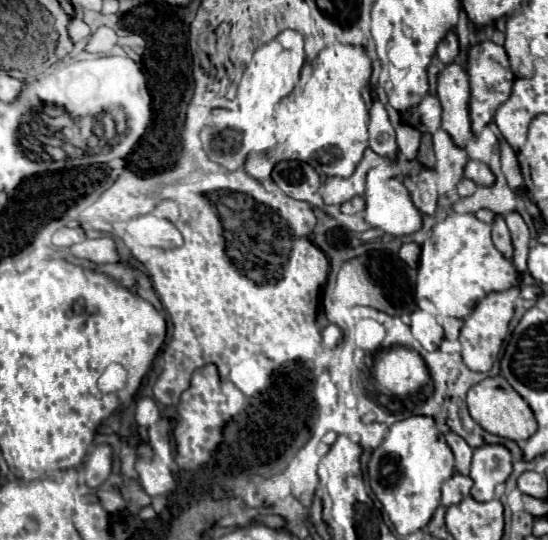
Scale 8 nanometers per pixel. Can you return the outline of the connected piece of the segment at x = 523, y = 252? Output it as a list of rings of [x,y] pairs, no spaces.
[[[514,210],[504,216],[510,234],[512,234],[512,244],[514,244],[514,266],[518,270],[526,270],[526,256],[528,256],[528,242],[530,242],[530,230],[522,216]]]

